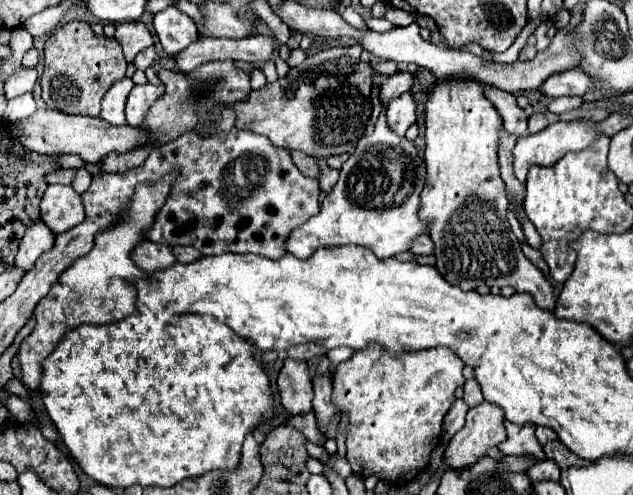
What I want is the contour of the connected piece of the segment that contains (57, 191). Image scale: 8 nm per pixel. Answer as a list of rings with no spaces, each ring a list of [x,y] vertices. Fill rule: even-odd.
[[[49,185],[41,199],[41,221],[55,233],[73,229],[85,219],[81,195],[71,185]]]

